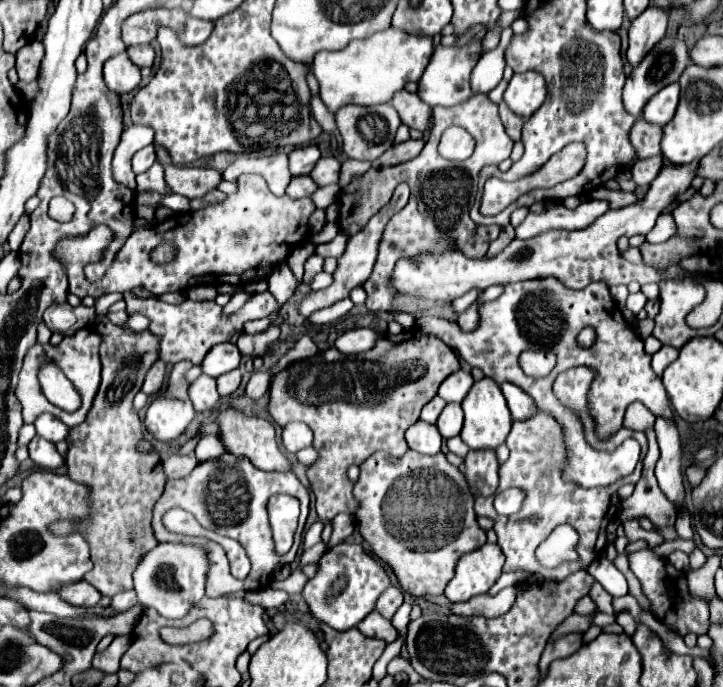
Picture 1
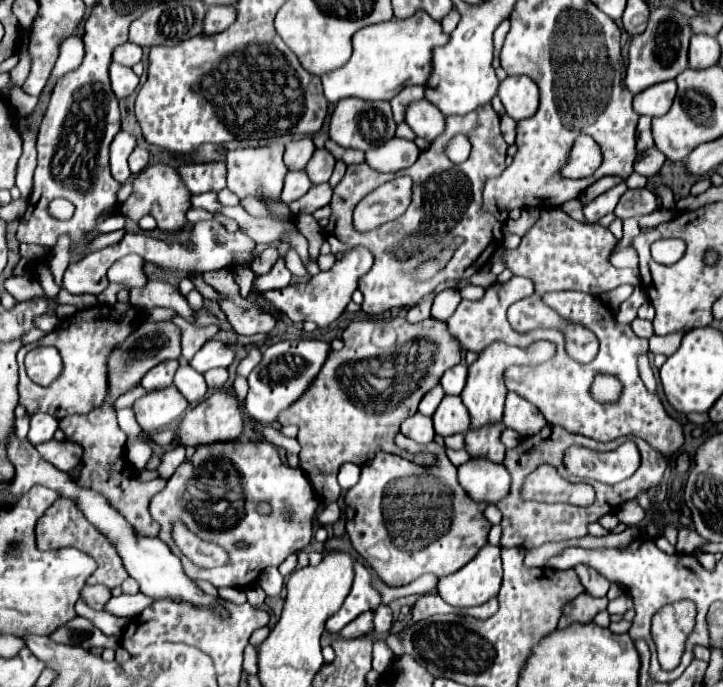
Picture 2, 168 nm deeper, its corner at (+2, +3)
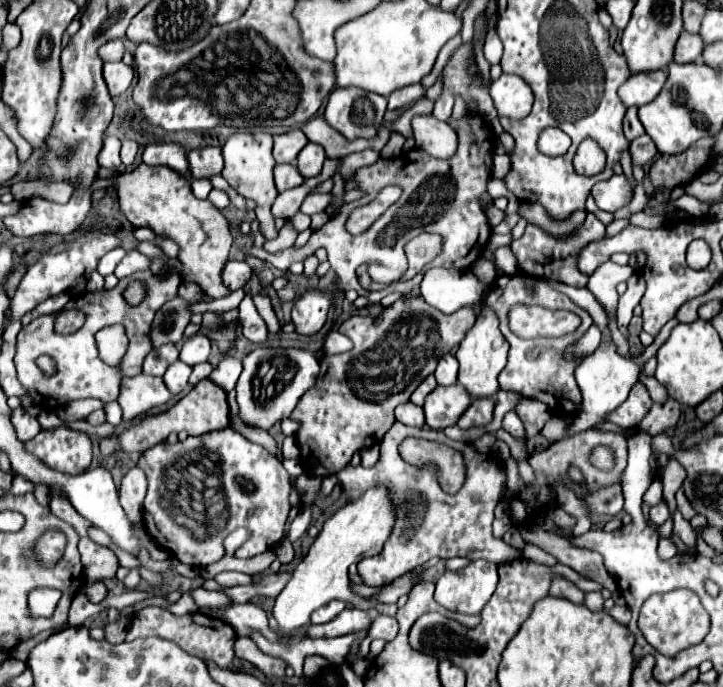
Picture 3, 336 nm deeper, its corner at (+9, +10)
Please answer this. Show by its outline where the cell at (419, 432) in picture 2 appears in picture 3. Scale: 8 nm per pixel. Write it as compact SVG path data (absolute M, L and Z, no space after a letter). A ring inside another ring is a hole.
M413 402L401 404L395 408L395 418L405 424L405 426L415 426L415 428L423 428L425 426L425 414L423 408L415 406Z

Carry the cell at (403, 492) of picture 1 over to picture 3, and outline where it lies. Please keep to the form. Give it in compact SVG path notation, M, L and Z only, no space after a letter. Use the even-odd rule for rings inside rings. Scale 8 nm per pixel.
M395 422L385 438L381 440L381 458L373 468L363 468L363 466L345 466L337 474L343 492L347 494L347 502L353 502L361 494L367 492L371 486L387 486L391 492L393 500L397 502L395 510L395 524L389 540L385 542L383 550L377 556L365 558L357 564L359 574L367 586L383 586L391 584L411 568L431 560L431 558L453 558L453 556L463 556L469 560L485 558L495 564L507 562L521 558L523 552L505 544L503 540L495 538L491 534L491 522L493 522L493 510L501 498L501 492L505 490L505 474L503 466L495 456L489 454L479 454L477 450L471 448L467 442L455 442L449 440L441 430L429 430L429 428L409 428L403 426L401 422ZM415 436L415 438L425 438L425 440L435 440L451 446L453 450L463 454L465 462L465 482L457 494L447 494L441 490L437 484L437 478L433 472L425 472L421 468L409 466L397 452L397 446L403 438Z

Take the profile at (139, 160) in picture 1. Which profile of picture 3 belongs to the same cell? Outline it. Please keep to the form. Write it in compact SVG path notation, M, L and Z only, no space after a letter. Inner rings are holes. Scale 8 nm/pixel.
M123 140L123 146L121 146L121 162L123 162L125 166L131 166L131 164L135 162L137 150L139 150L137 142L133 142L133 140Z

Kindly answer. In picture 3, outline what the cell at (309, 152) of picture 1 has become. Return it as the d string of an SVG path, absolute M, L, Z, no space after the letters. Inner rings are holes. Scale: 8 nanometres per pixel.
M299 128L291 130L291 132L285 132L285 134L277 134L277 136L273 136L273 140L275 140L273 156L275 156L275 162L279 162L279 164L283 164L283 162L293 164L297 160L299 152L309 142L307 136Z

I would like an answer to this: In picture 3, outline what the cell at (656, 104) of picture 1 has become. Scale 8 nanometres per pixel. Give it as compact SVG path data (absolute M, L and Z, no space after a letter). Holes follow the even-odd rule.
M665 70L631 74L629 80L619 88L619 98L623 100L623 104L627 108L649 104L649 102L653 102L655 96L659 96L661 88L665 86L665 80L667 80Z

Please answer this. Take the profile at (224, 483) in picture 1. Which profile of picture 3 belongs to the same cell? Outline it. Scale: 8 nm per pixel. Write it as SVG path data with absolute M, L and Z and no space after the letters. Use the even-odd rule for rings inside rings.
M233 428L207 432L203 436L189 436L185 442L177 442L173 446L161 442L141 456L139 466L145 470L149 482L143 502L143 520L147 534L167 552L171 552L179 562L193 568L205 568L219 562L225 556L225 536L239 526L249 528L251 538L235 552L235 556L253 558L257 554L263 554L265 550L277 546L281 540L287 538L291 522L301 508L297 478L283 468L281 460L275 454L271 454L261 444L249 442ZM251 508L255 508L255 514L249 516Z

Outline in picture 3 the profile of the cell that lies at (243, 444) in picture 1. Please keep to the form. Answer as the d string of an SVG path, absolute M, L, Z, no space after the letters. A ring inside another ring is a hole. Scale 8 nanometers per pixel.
M209 378L201 380L187 396L183 396L175 406L171 406L167 412L157 414L157 416L149 416L145 420L141 420L139 424L131 426L129 430L121 432L115 438L105 438L101 440L101 452L105 456L117 452L117 450L125 450L125 452L145 452L151 446L165 442L167 436L171 432L181 432L187 430L189 436L203 436L207 432L213 430L223 430L229 426L229 406L227 406L227 396L225 390L221 386L217 386L215 382L211 382Z

